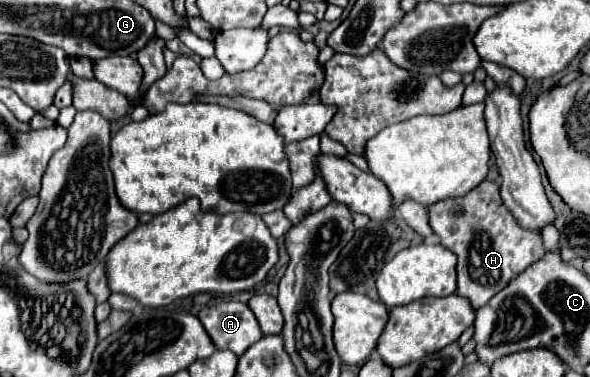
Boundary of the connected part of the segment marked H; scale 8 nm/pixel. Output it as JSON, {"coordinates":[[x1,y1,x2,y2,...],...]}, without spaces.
{"coordinates":[[482,181,464,197,444,199,428,207,430,227,442,239,442,245,458,257,456,293,470,299,480,309,498,291,502,291,518,273,544,257,542,237,522,229,504,207,500,187,494,181]]}

